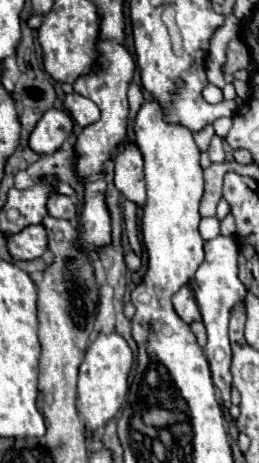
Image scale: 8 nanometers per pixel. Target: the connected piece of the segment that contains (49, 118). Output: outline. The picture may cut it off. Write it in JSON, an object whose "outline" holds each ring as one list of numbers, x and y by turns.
{"outline":[[52,108,40,118,36,128,32,130,28,146,40,156,54,154,64,144,64,140,72,134,72,126,74,124,68,112]]}

